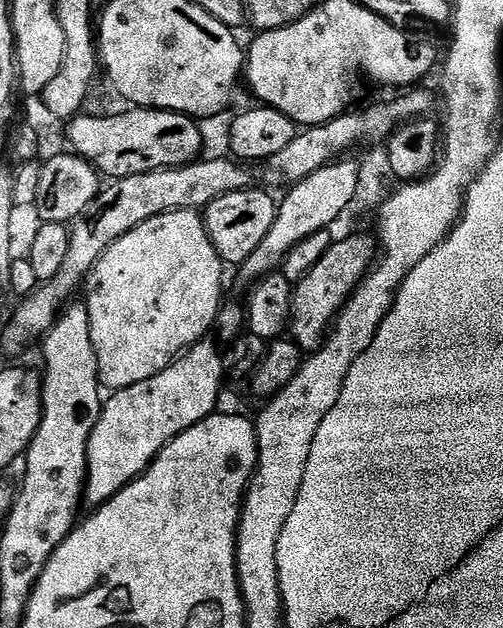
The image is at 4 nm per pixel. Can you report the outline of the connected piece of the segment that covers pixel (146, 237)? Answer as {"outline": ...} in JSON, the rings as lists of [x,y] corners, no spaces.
{"outline":[[[192,209],[156,215],[116,239],[94,264],[84,285],[84,304],[92,327],[99,382],[110,391],[132,387],[164,371],[179,354],[204,340],[215,328],[219,310],[224,305],[222,269],[224,263],[216,247],[212,247],[212,239],[208,239],[203,214]]]}

